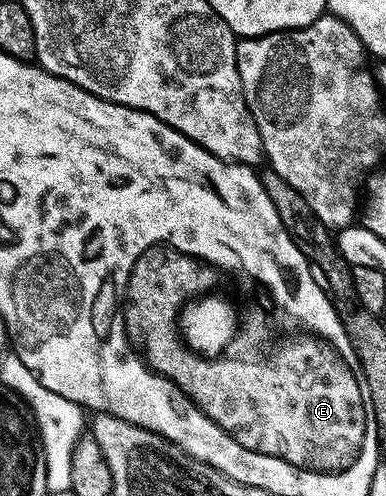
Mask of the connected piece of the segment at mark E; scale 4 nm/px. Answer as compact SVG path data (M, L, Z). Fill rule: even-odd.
M157 249L157 253L153 253L149 261L145 261L145 269L133 269L133 285L129 285L129 333L133 333L133 337L137 337L141 345L145 345L149 361L153 361L153 365L157 365L161 373L169 373L173 381L181 381L181 387L189 389L189 393L193 393L193 399L201 401L201 405L205 405L205 409L209 409L209 413L213 413L213 417L217 417L217 421L221 421L225 429L233 429L233 433L237 433L237 437L241 437L245 445L253 445L253 449L265 449L265 455L281 453L281 459L289 457L289 461L297 461L297 465L321 465L321 469L339 469L342 472L352 470L357 465L353 453L357 453L357 445L361 445L365 413L361 413L361 393L357 393L357 385L353 385L353 373L349 373L349 369L341 365L341 357L337 357L337 353L333 353L333 349L329 349L328 345L321 345L312 335L290 336L285 339L285 349L277 349L277 353L273 353L269 361L221 361L217 357L202 356L198 361L193 361L193 353L185 353L185 349L181 349L183 341L177 341L177 333L173 333L173 313L177 313L177 301L181 301L185 293L201 289L201 273L209 273L209 269L201 269L201 264L193 264L192 260L181 257L181 253L165 253L165 257L161 257L161 249Z

